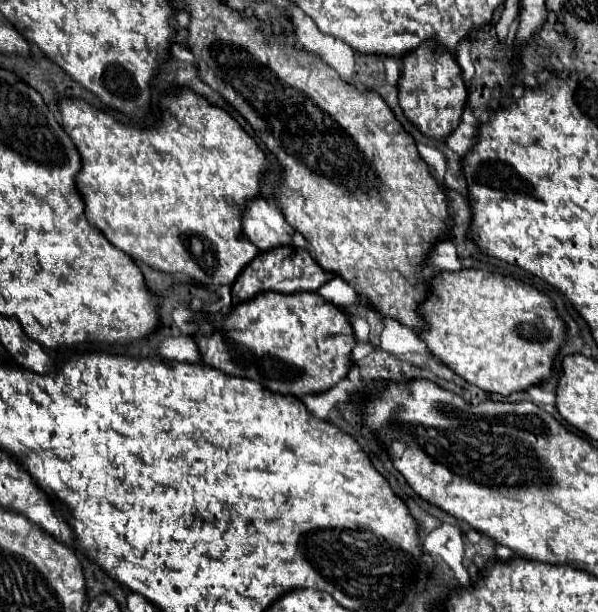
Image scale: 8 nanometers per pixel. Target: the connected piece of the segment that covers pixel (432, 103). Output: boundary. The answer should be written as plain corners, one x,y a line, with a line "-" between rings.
424,43
402,59
404,73
398,81
400,107
406,119
426,137
446,139
460,125
460,117
468,99
462,71
452,55
446,55
436,43

